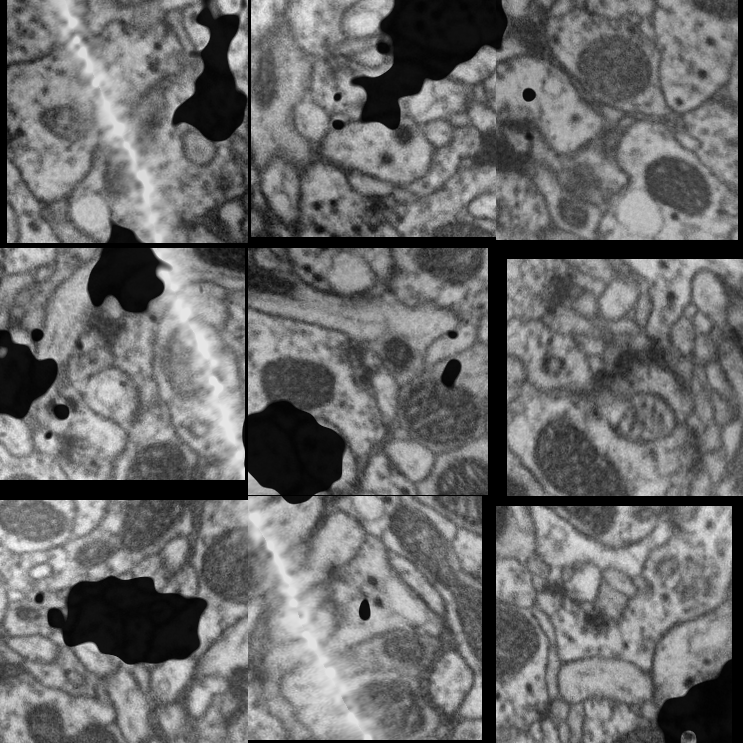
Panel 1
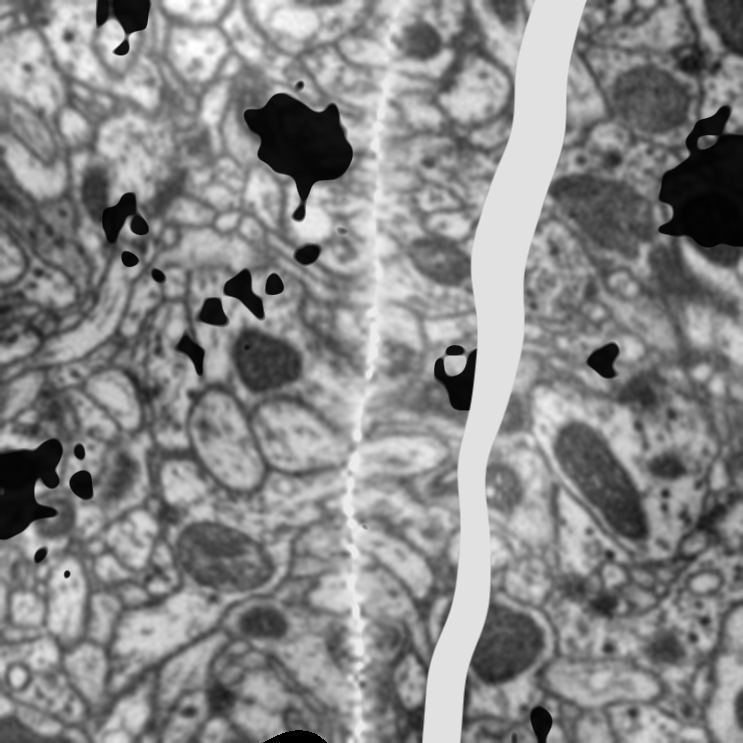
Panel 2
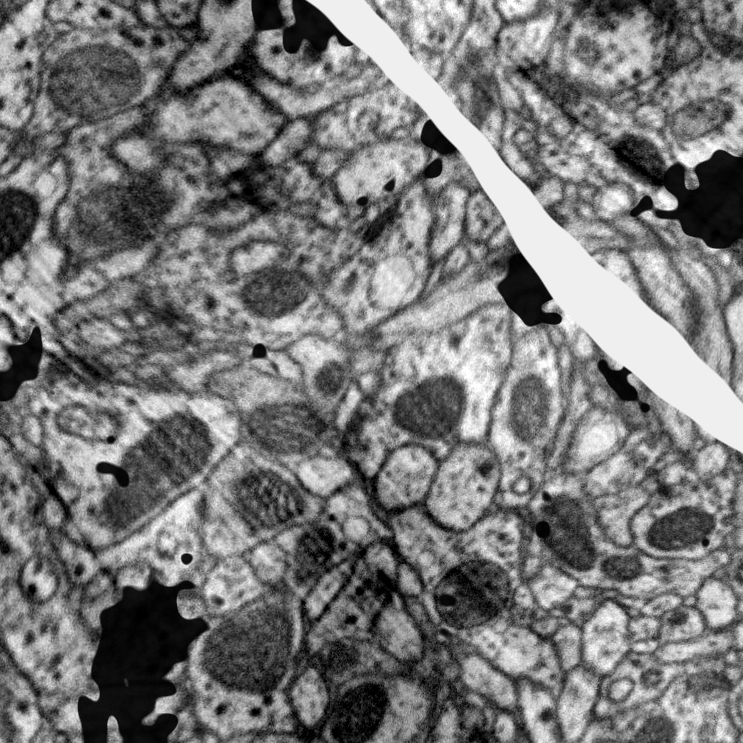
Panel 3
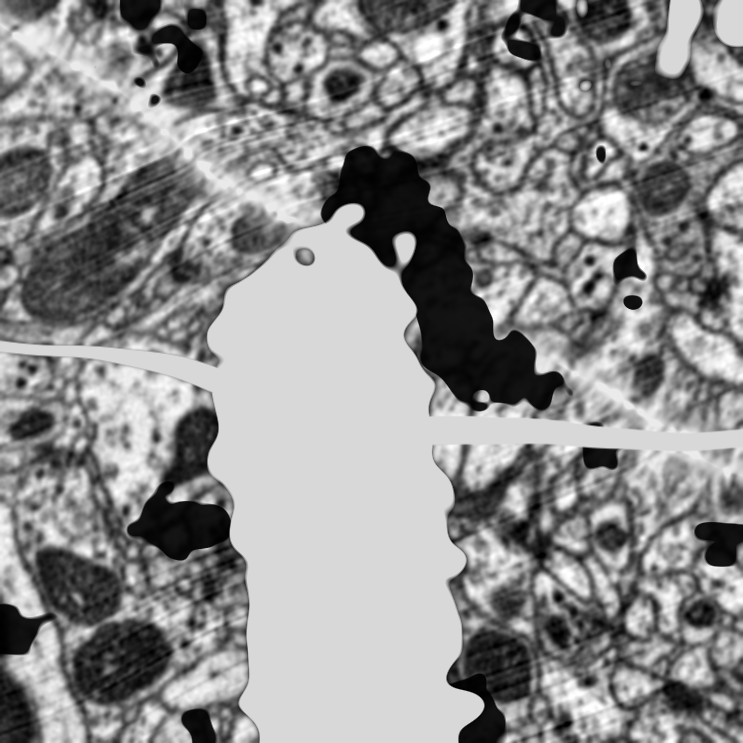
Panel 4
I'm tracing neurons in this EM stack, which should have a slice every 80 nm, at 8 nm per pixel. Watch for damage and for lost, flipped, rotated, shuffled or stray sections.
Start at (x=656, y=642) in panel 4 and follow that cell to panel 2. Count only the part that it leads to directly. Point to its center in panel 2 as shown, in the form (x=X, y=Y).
(x=103, y=607)

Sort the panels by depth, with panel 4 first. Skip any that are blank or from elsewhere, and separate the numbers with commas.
4, 2, 3, 1

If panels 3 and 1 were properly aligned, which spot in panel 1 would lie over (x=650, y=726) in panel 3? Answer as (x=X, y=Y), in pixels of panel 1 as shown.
(x=49, y=718)

